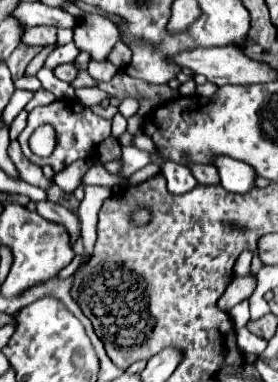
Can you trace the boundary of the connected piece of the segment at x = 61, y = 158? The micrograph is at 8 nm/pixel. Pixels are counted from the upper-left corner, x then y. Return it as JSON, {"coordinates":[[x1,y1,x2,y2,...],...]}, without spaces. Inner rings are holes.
{"coordinates":[[60,99,60,101,54,101,54,103,50,103,50,105,36,107,36,109,30,111,30,115,28,115,28,125,26,125,26,129,20,133,18,143,22,145,22,153,24,153,32,163,36,163,36,165,50,165,50,167,58,173,58,171,62,171,62,167,66,167,66,165,70,165,70,163,74,163,74,161,78,161,78,159,88,159,88,157,92,157,94,151,96,151,96,147,98,147,104,139,110,137,110,125,112,125,112,123,110,123,108,119,96,115,90,107,78,103,76,99,70,99,70,101],[44,123,54,125,56,135,58,135,58,145,56,145,56,149,54,149,54,153,52,153,50,157,38,157,38,155,34,155,34,153,30,151,30,147,28,147,28,139,30,139,30,135,34,133,34,129,40,127,40,125,44,125]]}

